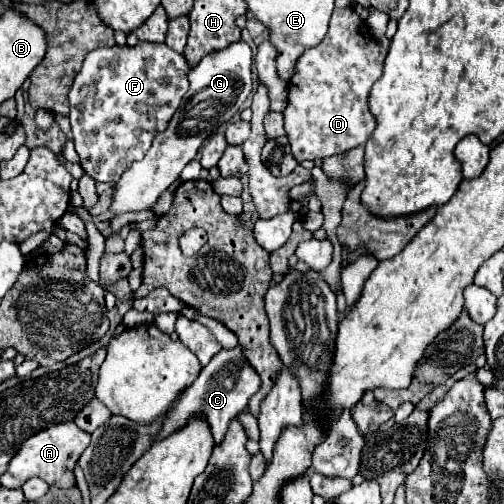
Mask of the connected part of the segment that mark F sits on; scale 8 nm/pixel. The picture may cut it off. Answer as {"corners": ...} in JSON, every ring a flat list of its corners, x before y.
{"corners":[[142,42,134,48,114,46,92,50,70,88,70,126,84,174,96,182,118,182,130,164,146,154,154,136,168,126,182,96,188,92,188,72,190,64,186,58,174,54,164,44]]}

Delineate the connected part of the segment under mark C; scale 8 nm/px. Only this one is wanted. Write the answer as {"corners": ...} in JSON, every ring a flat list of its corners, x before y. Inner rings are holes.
{"corners":[[240,346,234,350,224,348,220,354,216,354,212,358,212,362,206,368,200,370,200,376,196,378,196,382,180,396,174,410,166,416,162,430,154,436,154,442,170,436,178,428,182,428,190,418,200,416,210,426,214,444,220,444,230,426,230,420,248,406,248,400,256,394,258,386,260,386,260,378,258,378,258,374,254,374,254,370,250,370,250,362,246,362,242,348]]}

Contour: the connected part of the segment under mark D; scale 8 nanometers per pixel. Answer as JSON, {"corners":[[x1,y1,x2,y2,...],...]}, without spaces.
{"corners":[[336,8,330,20,330,30,326,38,302,52,296,60,294,76,288,82,288,106,284,108,284,130,292,144,292,154,298,162,302,160,324,160,328,156,344,154,356,146,362,146,366,138,370,138,370,130,374,130,374,116,370,114,366,102,370,94,370,86,382,76,386,50,372,42,368,26,352,8]]}

